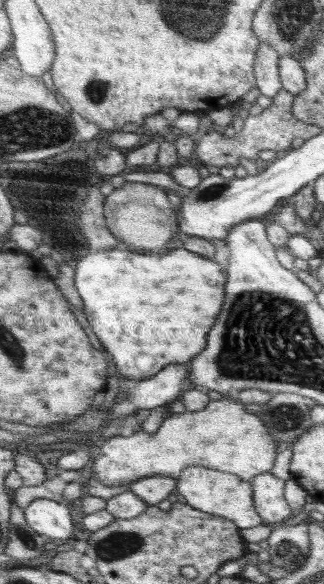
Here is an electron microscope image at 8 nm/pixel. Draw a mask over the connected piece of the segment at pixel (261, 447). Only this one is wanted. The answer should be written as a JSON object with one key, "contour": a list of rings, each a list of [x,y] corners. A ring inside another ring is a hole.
{"contour":[[[224,396],[217,401],[212,400],[200,411],[169,413],[156,433],[146,433],[141,429],[130,437],[118,435],[106,439],[102,448],[99,448],[99,457],[92,458],[87,472],[92,472],[92,476],[104,485],[126,485],[144,477],[154,476],[168,476],[177,479],[183,470],[194,465],[230,473],[246,482],[251,482],[259,474],[269,473],[281,448],[268,433],[266,426],[256,413],[248,413],[240,401],[234,401],[228,397]]]}

